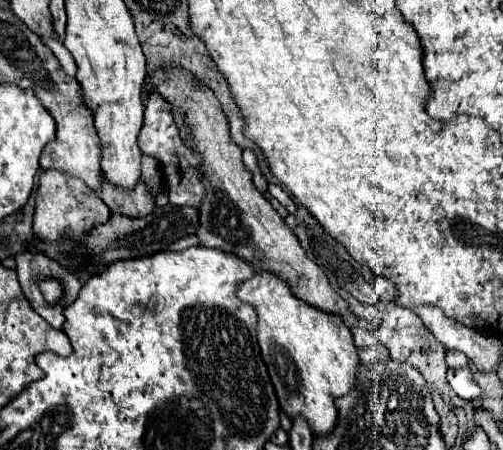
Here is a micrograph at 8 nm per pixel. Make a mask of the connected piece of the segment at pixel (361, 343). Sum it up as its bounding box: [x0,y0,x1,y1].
[353,327,379,349]

